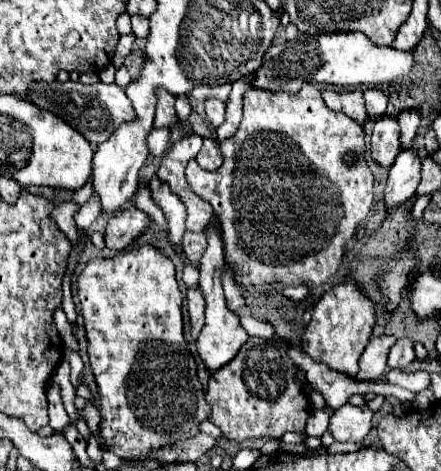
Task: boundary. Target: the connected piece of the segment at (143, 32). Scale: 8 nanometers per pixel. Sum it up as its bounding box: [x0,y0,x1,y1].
[132,16,148,38]

